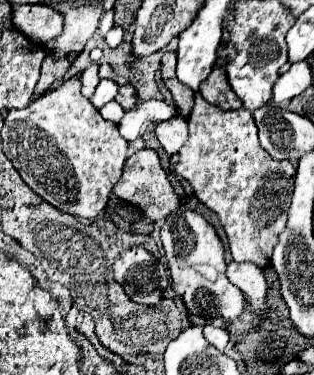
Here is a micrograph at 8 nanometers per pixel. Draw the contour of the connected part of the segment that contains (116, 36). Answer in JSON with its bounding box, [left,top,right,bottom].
[104,25,124,47]

